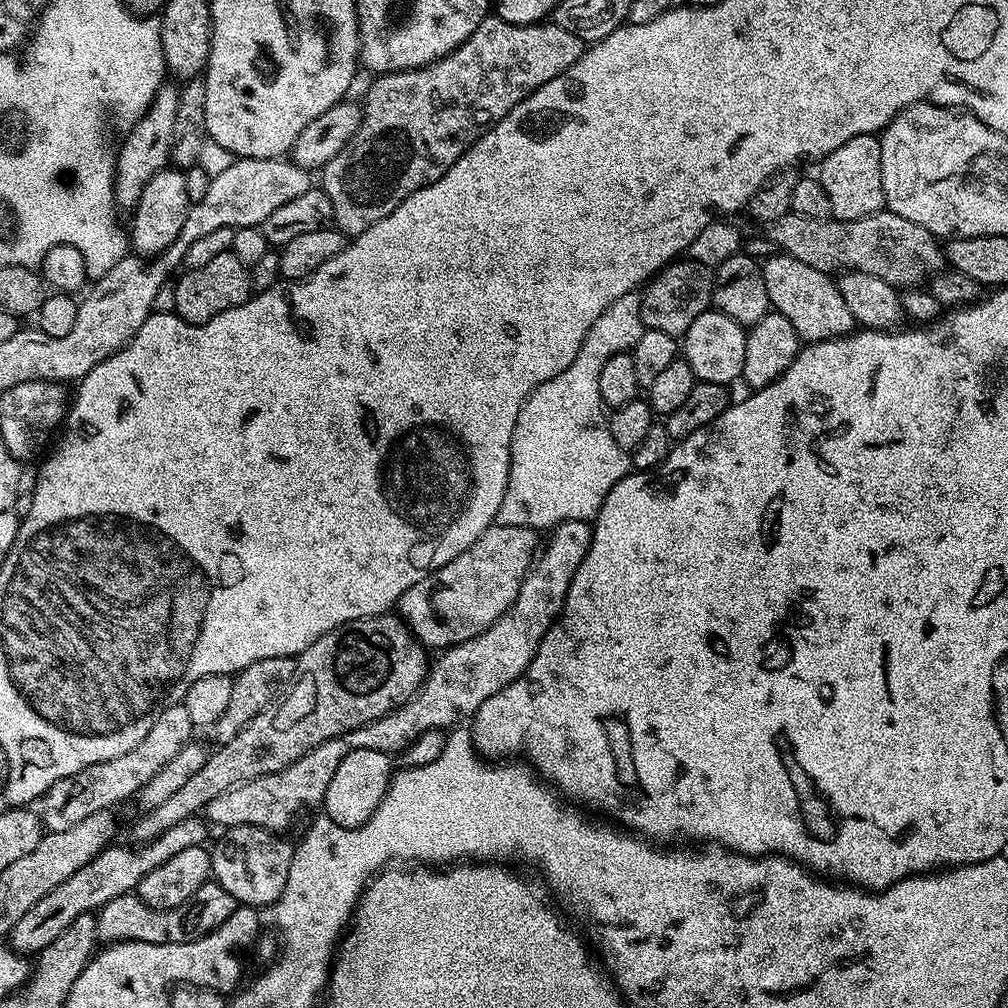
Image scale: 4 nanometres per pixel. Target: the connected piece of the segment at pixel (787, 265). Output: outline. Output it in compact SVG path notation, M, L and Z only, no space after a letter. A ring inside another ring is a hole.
M783 254L767 257L760 264L760 273L762 282L766 282L769 305L788 319L801 341L835 340L853 331L850 309L842 294L838 294L838 286L829 273L814 270L814 266L806 266L806 262L798 262L798 258Z

